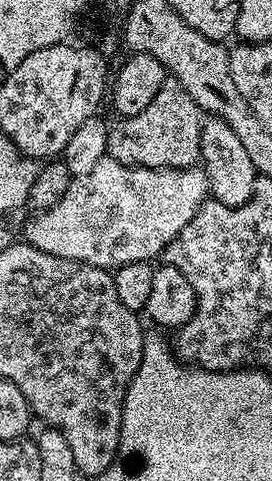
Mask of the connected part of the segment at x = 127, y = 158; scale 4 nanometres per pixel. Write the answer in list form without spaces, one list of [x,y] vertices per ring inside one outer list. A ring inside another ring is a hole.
[[[165,77],[162,89],[150,105],[137,115],[115,120],[108,129],[107,158],[117,159],[131,167],[196,167],[200,157],[200,124],[202,112],[194,97],[182,89],[182,81]]]

